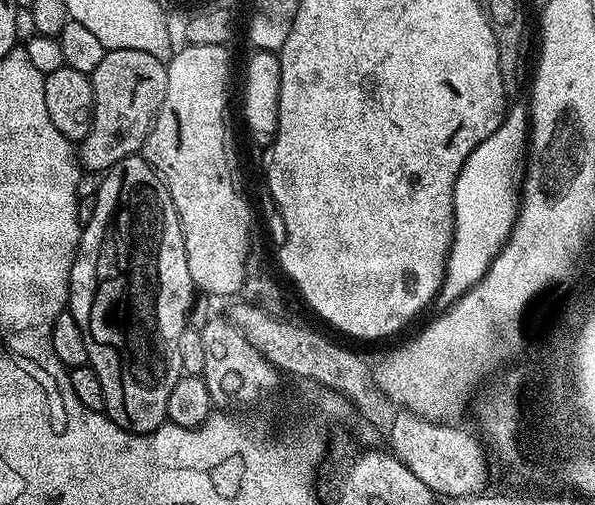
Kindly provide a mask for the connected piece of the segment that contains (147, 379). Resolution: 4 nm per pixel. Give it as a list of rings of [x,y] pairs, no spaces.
[[[133,154],[120,160],[111,170],[101,175],[98,193],[93,199],[94,211],[90,214],[90,223],[85,223],[82,238],[78,241],[78,255],[70,269],[70,300],[68,313],[74,317],[76,324],[86,333],[86,347],[90,357],[89,366],[100,376],[100,388],[104,388],[106,401],[105,413],[120,428],[133,434],[153,434],[167,421],[168,395],[176,388],[176,380],[181,378],[182,361],[180,360],[180,340],[182,333],[188,328],[186,317],[190,314],[190,301],[196,295],[196,287],[188,272],[188,256],[184,252],[184,236],[180,228],[180,220],[176,208],[172,204],[172,196],[168,196],[168,188],[160,180],[160,176],[146,162],[145,157]]]

